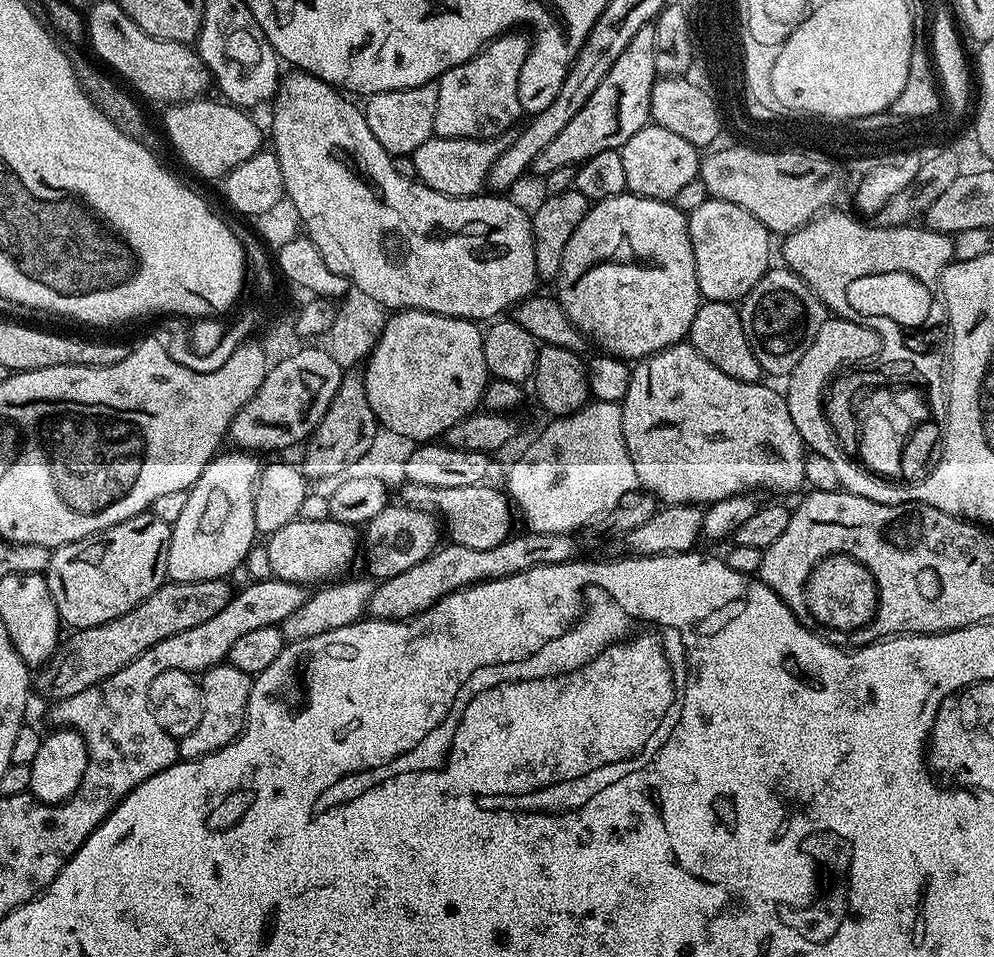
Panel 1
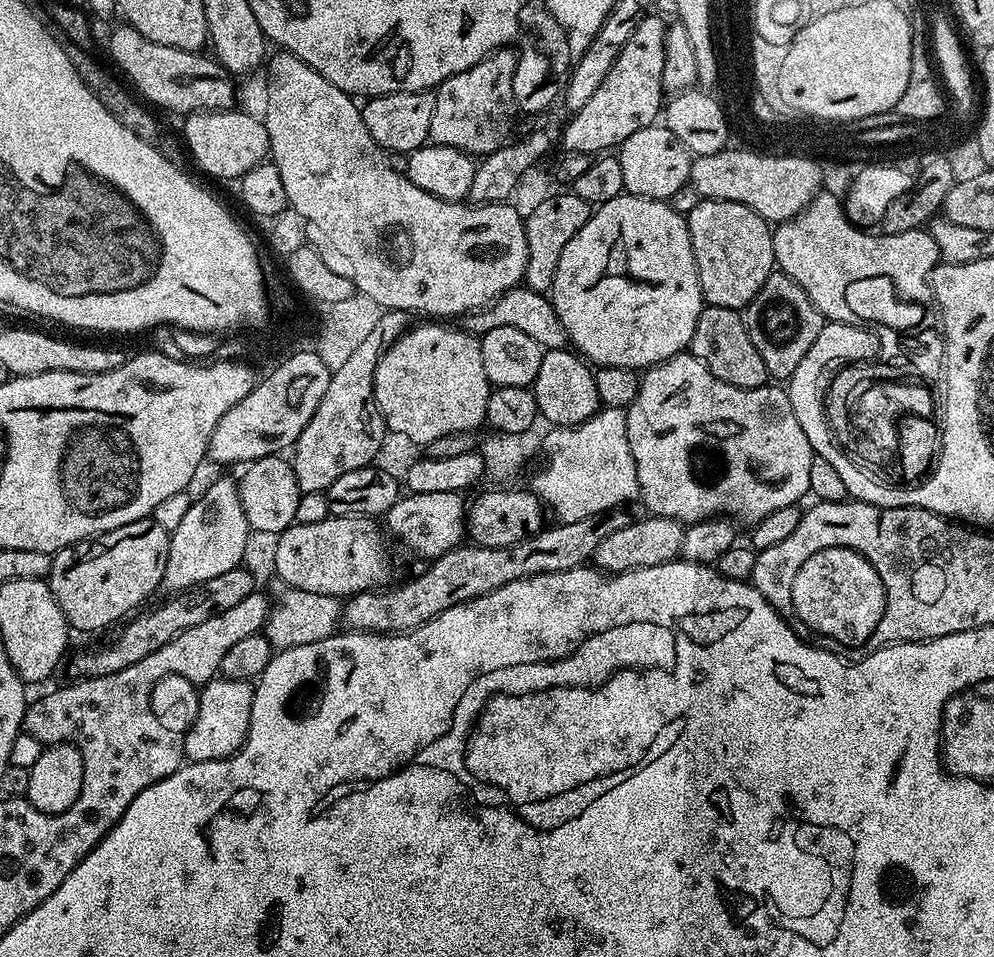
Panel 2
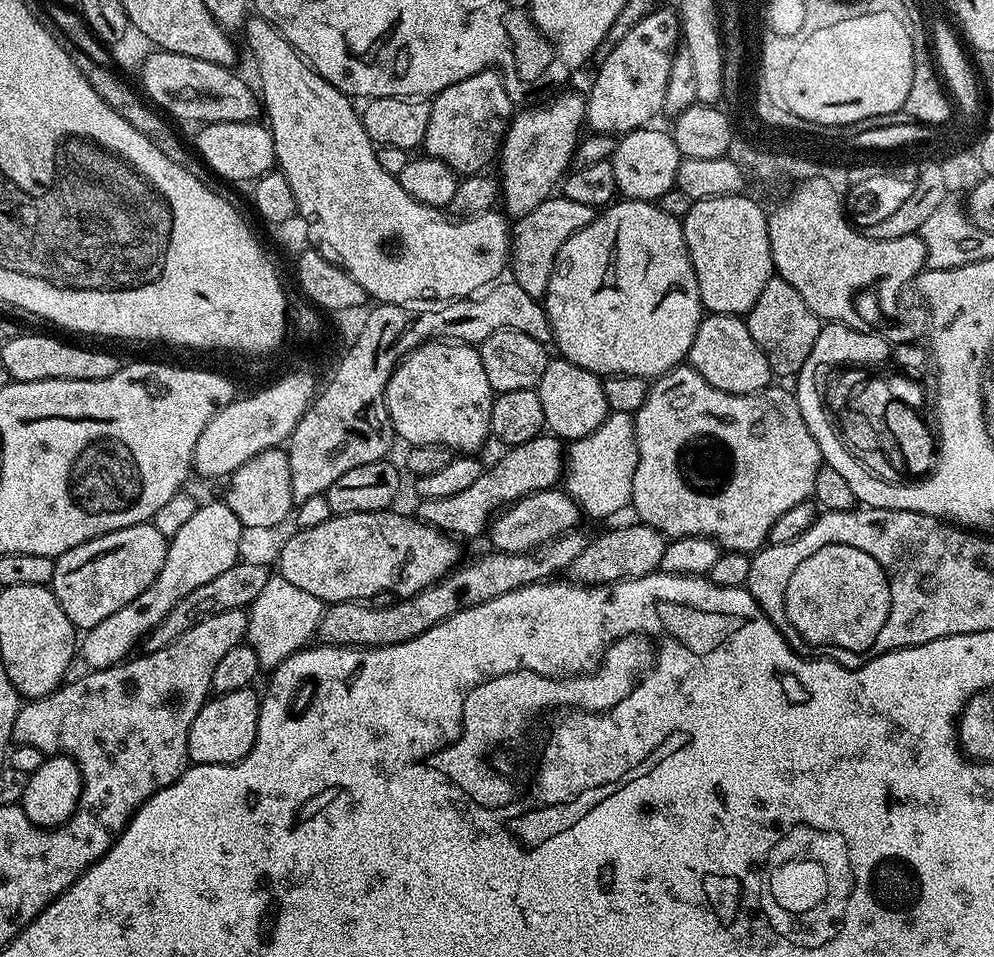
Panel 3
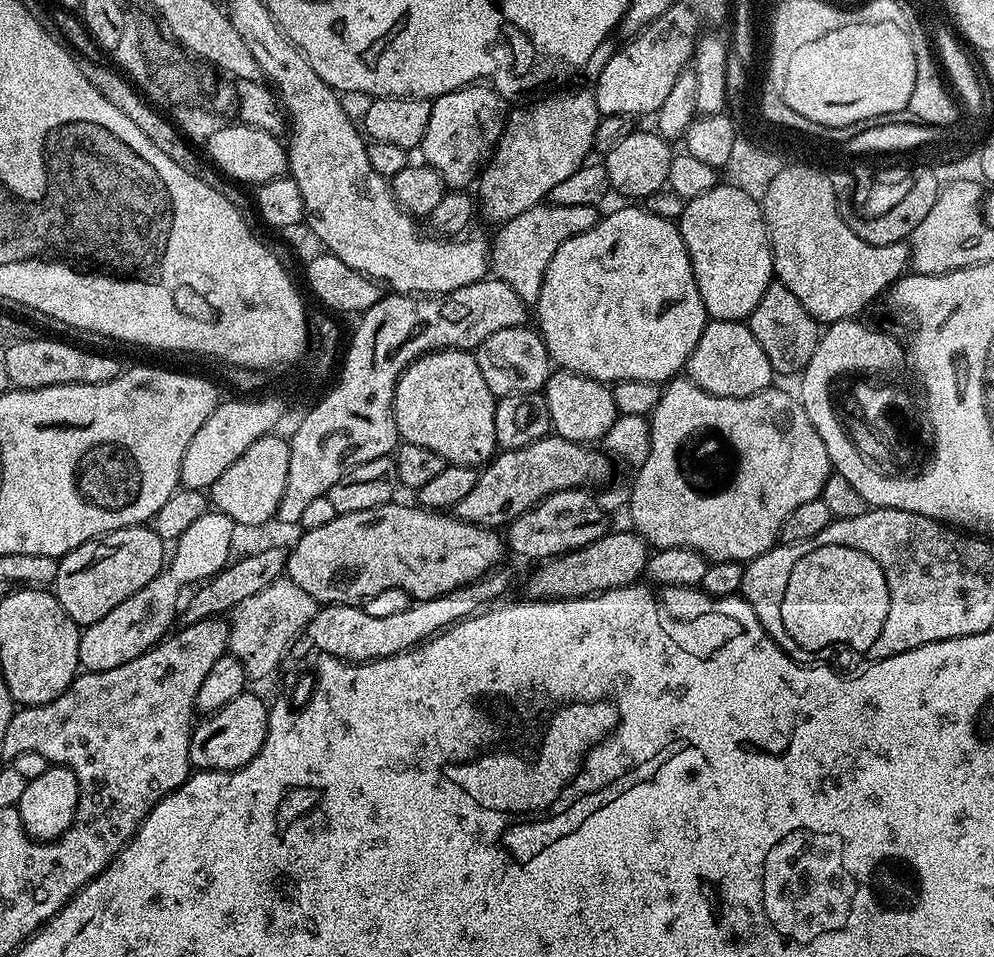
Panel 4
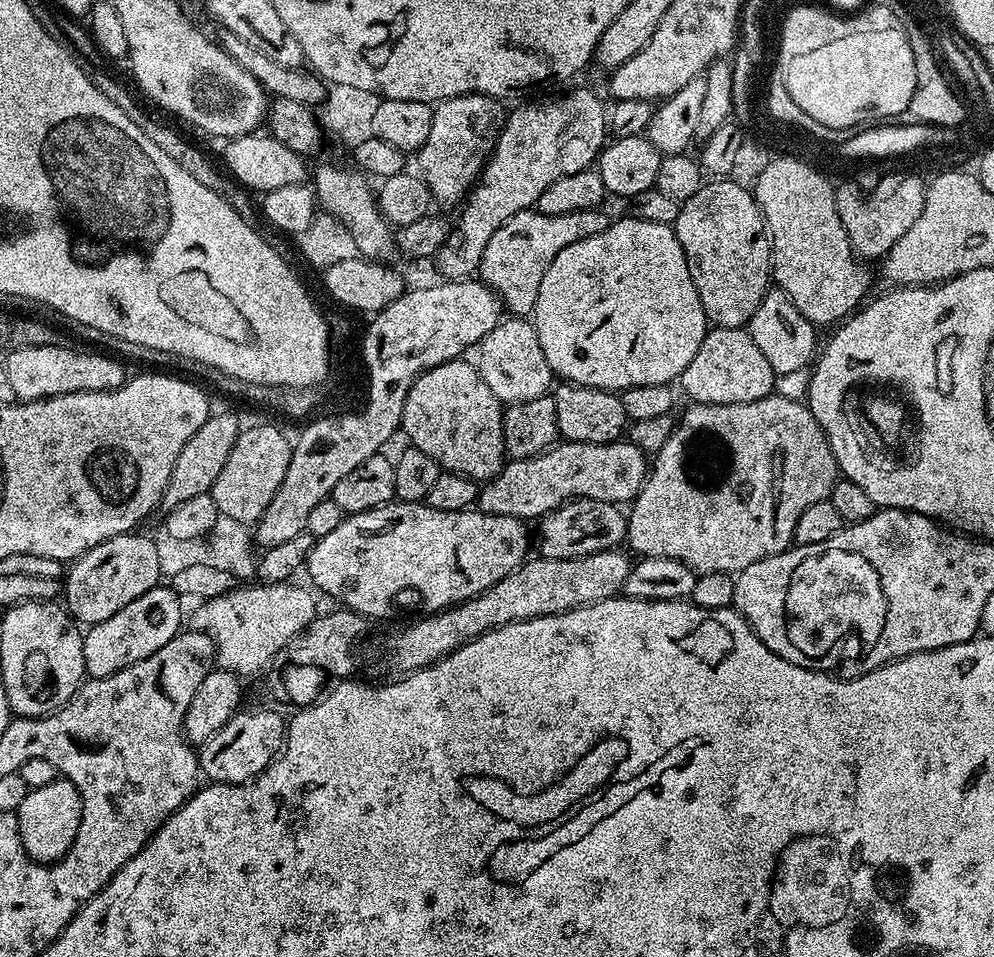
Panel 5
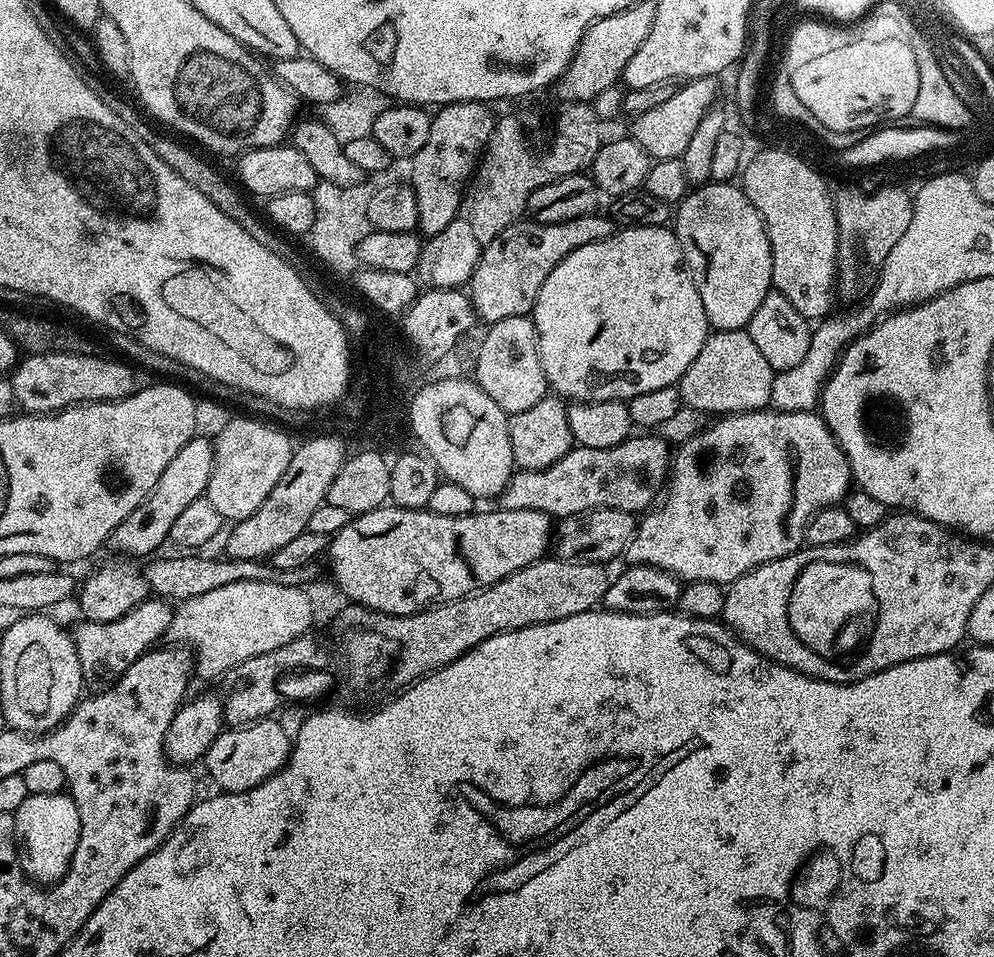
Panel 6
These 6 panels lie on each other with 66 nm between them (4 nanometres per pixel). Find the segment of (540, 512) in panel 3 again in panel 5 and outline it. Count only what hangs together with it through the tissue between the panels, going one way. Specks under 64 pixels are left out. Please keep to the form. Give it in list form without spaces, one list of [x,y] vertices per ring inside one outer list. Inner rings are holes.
[[[565,500],[563,506],[549,512],[539,521],[540,552],[546,560],[565,560],[566,558],[582,558],[599,552],[610,552],[619,549],[625,543],[628,534],[628,517],[617,505],[597,500]]]

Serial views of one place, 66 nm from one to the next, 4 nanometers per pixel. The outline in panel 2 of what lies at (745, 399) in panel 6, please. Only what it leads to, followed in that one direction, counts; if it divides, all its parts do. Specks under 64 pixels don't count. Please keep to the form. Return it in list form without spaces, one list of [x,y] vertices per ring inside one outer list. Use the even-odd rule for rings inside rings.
[[[709,304],[700,311],[698,326],[694,326],[694,338],[690,345],[693,356],[697,356],[722,382],[730,382],[730,386],[739,388],[762,388],[769,383],[766,362],[762,362],[762,354],[750,342],[750,334],[746,334],[743,315],[735,308],[714,306]]]

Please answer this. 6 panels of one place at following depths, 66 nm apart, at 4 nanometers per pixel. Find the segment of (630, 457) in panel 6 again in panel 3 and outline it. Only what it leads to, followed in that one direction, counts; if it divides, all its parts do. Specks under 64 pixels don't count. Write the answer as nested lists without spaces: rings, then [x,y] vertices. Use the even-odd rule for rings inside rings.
[[[541,434],[530,438],[530,442],[511,445],[508,452],[497,464],[488,464],[483,474],[467,490],[450,494],[450,498],[430,498],[420,500],[415,515],[424,523],[447,532],[453,538],[460,536],[481,536],[497,510],[528,496],[531,492],[541,492],[555,488],[561,483],[566,472],[566,448],[557,437]]]

